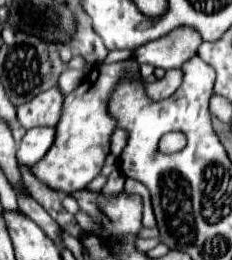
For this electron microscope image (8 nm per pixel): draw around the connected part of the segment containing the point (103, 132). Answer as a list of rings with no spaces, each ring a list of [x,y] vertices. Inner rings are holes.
[[[135,59],[111,65],[97,65],[75,91],[65,95],[61,117],[55,125],[53,147],[41,161],[33,165],[33,175],[37,175],[37,179],[49,183],[49,187],[53,187],[55,191],[71,195],[73,191],[81,191],[81,187],[85,187],[101,173],[103,161],[109,153],[109,137],[115,129],[115,119],[107,111],[107,99],[117,81],[125,73],[131,73],[135,69],[139,69]]]

